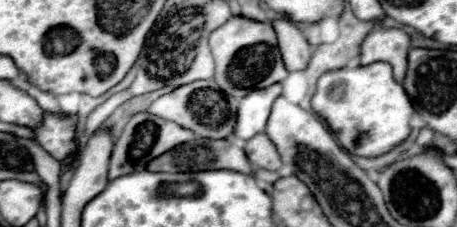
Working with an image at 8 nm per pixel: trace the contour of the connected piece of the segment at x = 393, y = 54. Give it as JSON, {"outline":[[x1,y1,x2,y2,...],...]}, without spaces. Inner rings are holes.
{"outline":[[374,28,364,42,360,52,360,64,372,64,372,62,388,62,394,70,394,80,402,82,406,74,406,54,410,48,410,38,404,30,392,28]]}

